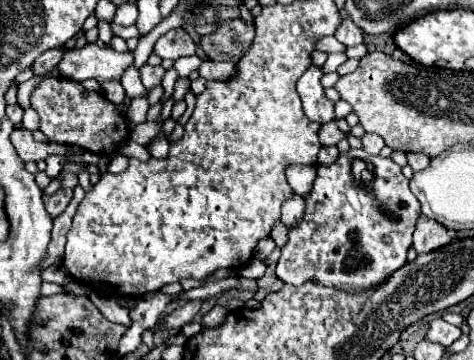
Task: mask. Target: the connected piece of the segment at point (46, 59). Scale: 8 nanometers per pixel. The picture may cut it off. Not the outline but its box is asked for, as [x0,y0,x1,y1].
[32,46,66,74]

